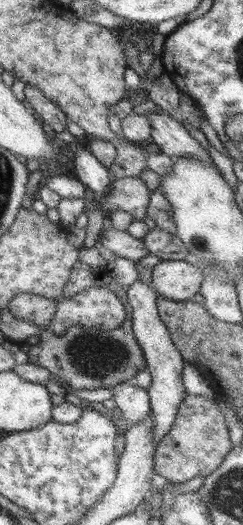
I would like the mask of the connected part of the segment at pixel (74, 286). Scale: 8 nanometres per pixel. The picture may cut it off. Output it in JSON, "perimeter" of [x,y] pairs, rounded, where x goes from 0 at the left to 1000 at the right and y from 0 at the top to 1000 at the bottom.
{"perimeter":[[[321,497],[296,514],[280,539],[263,545],[259,560],[288,568],[362,549],[444,550],[510,568],[523,549],[506,549],[453,520],[436,507],[374,510]]]}

